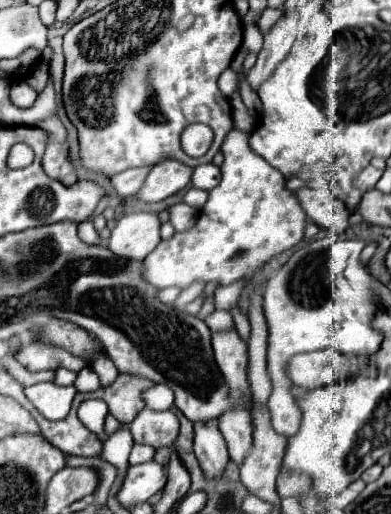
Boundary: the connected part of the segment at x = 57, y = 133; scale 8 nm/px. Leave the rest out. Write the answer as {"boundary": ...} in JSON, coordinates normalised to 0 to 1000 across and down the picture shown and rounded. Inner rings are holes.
{"boundary":[[[128,228],[128,232],[107,232],[87,247],[123,259],[118,294],[113,294],[113,309],[107,309],[107,325],[113,325],[118,340],[153,352],[159,360],[189,360],[194,356],[194,333],[174,309],[164,243],[148,235],[148,228]]]}

